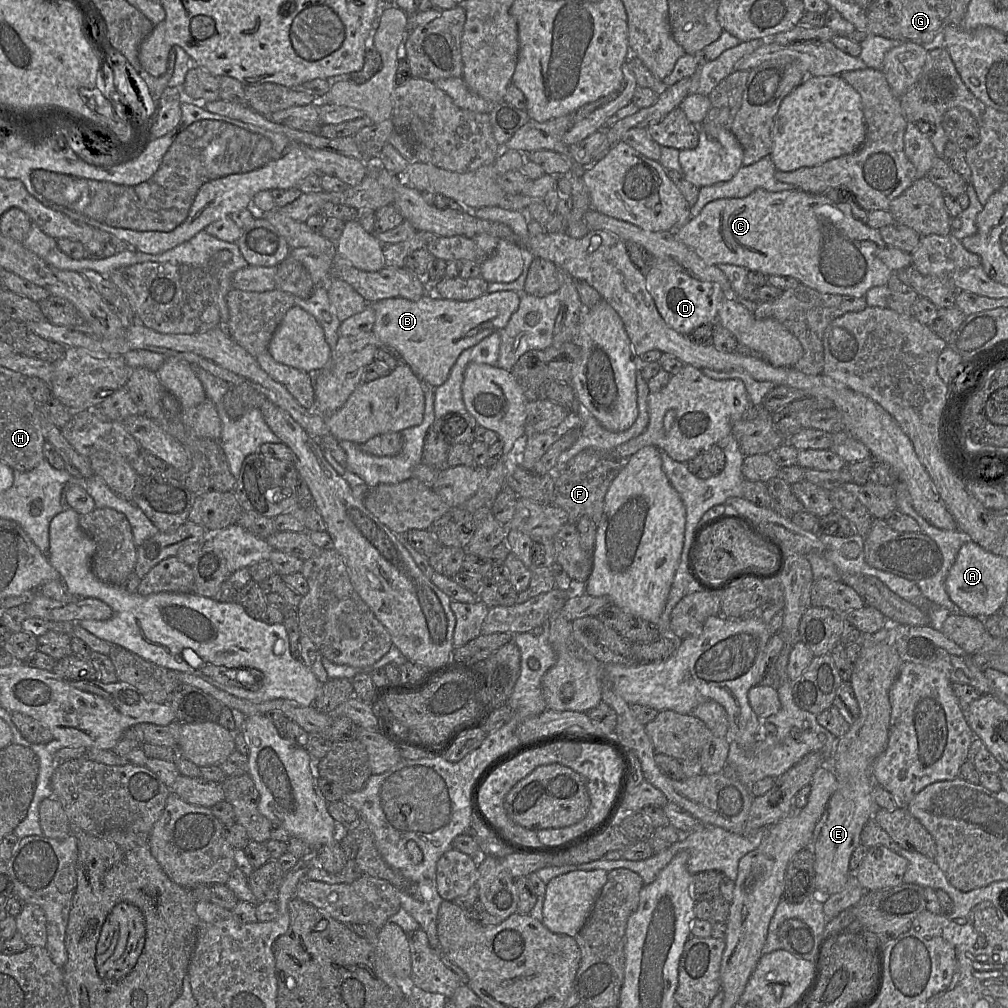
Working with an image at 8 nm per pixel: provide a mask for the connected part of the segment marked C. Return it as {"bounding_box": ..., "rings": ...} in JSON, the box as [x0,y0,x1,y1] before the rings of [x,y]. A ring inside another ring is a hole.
{"bounding_box":[674,188,893,297],"rings":[[[759,188],[744,198],[722,198],[709,202],[697,216],[690,218],[683,225],[679,226],[674,230],[674,233],[680,241],[694,250],[708,265],[732,264],[745,267],[749,271],[761,272],[767,276],[790,276],[799,280],[801,284],[826,294],[865,297],[869,289],[887,285],[888,280],[893,273],[878,257],[878,251],[886,246],[879,230],[871,228],[866,223],[856,220],[851,213],[851,206],[848,202],[835,202],[826,194],[811,194],[802,190],[770,192]]]}

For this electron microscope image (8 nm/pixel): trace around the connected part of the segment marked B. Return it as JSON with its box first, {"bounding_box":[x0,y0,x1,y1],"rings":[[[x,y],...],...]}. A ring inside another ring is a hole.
{"bounding_box":[372,290,520,389],"rings":[[[509,290],[488,292],[474,300],[457,301],[444,299],[429,292],[416,301],[389,298],[372,305],[375,312],[372,332],[381,347],[391,350],[425,385],[434,389],[447,380],[451,369],[464,350],[474,347],[489,335],[500,332],[506,327],[520,305],[520,294]]]}

